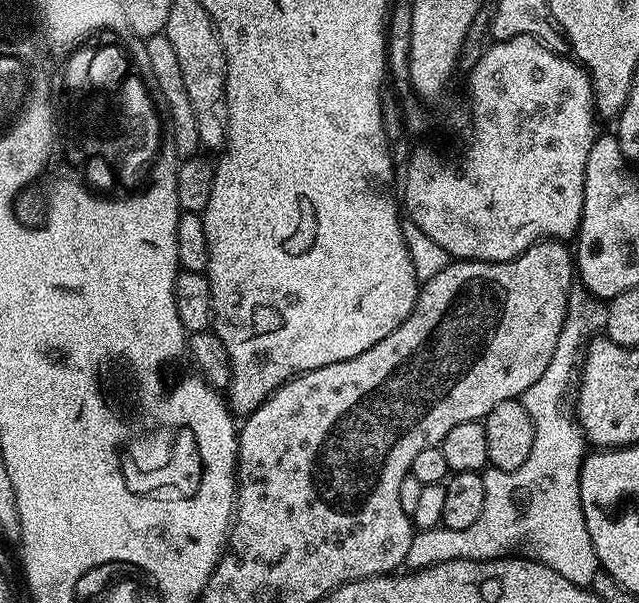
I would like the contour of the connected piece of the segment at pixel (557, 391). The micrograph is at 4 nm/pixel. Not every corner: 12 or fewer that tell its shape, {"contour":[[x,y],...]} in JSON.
{"contour":[[571,318],[521,395],[532,453],[487,466],[468,529],[415,530],[405,566],[527,547],[581,587],[599,573],[572,414],[586,319]]}

